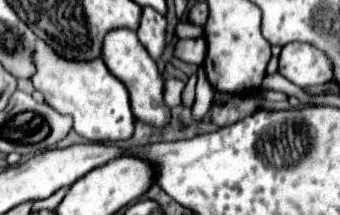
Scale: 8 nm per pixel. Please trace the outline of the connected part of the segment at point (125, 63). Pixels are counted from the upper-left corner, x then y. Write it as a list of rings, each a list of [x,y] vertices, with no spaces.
[[[112,30],[108,38],[104,38],[104,62],[116,74],[124,84],[128,84],[128,94],[132,98],[132,112],[136,114],[136,120],[164,128],[170,118],[172,110],[164,102],[164,76],[160,74],[156,62],[148,56],[148,50],[142,46],[136,34],[132,30]]]

